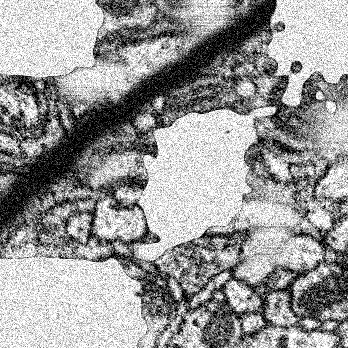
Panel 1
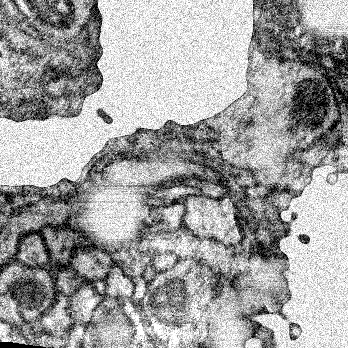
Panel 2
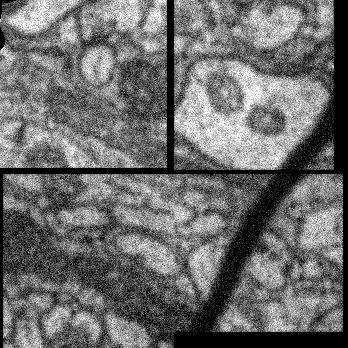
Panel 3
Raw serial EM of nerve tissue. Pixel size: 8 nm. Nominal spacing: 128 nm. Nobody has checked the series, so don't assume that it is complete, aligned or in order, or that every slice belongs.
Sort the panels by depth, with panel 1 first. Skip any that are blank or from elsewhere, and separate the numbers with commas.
1, 2, 3

